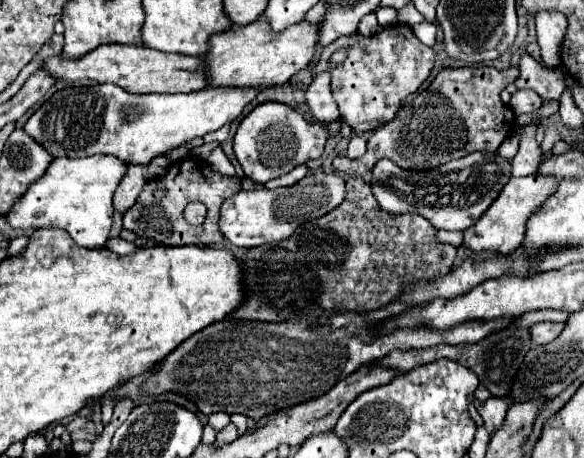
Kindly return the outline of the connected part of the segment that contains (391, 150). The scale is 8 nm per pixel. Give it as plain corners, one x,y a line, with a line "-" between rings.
447,67
443,69
431,83
431,87
423,93
419,93
411,105
405,105
397,117
389,123
385,123
383,127
377,127
373,131
373,135
367,141
367,153
361,159
347,159
347,157
335,157
333,159
333,171
339,175
351,175
351,177
363,177
371,171
371,167
381,159
387,157
391,161
395,161
399,167
403,169
431,169
431,167
439,167
443,163
449,163
453,159
461,159
469,153
475,151
491,151
495,153
499,149
499,145
513,133
515,129
515,115
511,111
509,105
505,105
499,97
499,93
513,83
515,79
515,71
519,71
517,67
509,67
507,71
497,71
495,67
463,67
463,69
453,69

